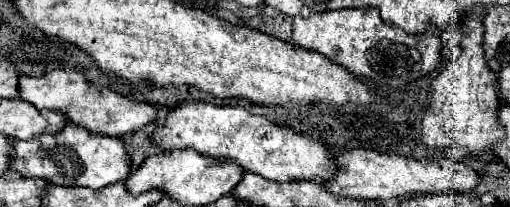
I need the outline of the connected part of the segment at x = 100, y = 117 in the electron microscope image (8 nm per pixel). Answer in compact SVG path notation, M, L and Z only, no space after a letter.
M54 70L44 74L42 78L20 76L20 98L34 104L38 110L54 110L66 114L68 122L84 126L92 134L106 136L124 136L128 132L136 132L142 126L156 120L156 106L148 102L134 100L130 96L112 92L108 88L96 88L76 70Z

